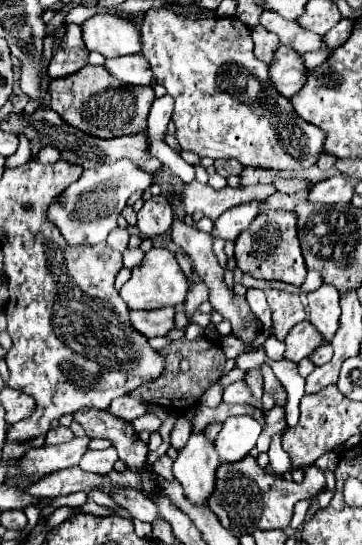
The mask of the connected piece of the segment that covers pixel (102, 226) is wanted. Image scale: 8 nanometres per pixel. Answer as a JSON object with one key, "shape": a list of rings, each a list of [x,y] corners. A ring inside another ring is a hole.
{"shape":[[[118,160],[114,164],[102,164],[92,170],[84,170],[82,178],[74,182],[62,196],[60,202],[50,206],[50,218],[58,224],[60,232],[68,240],[68,244],[98,244],[106,240],[106,236],[116,228],[118,210],[122,210],[128,202],[128,198],[140,190],[148,190],[154,184],[154,174],[142,170],[136,162],[130,160]]]}

